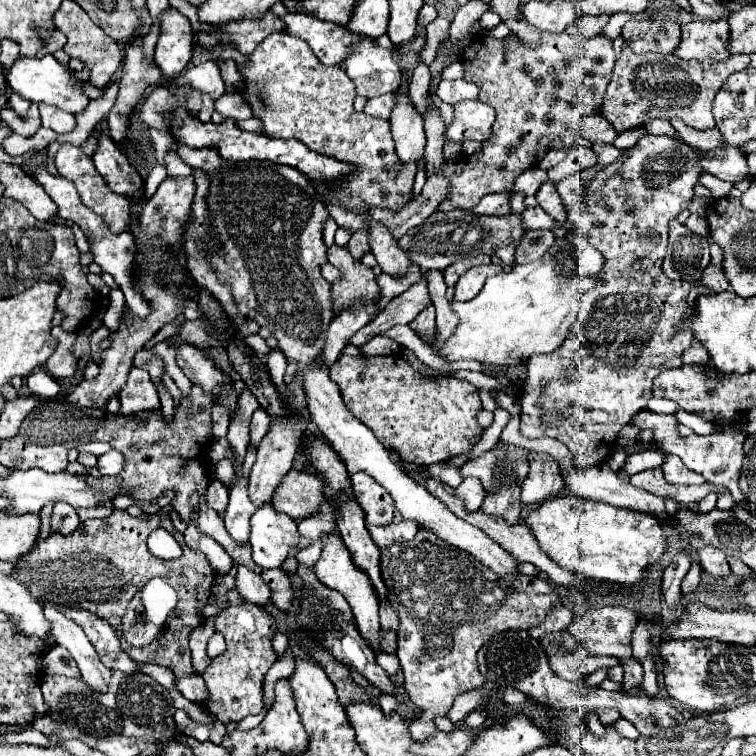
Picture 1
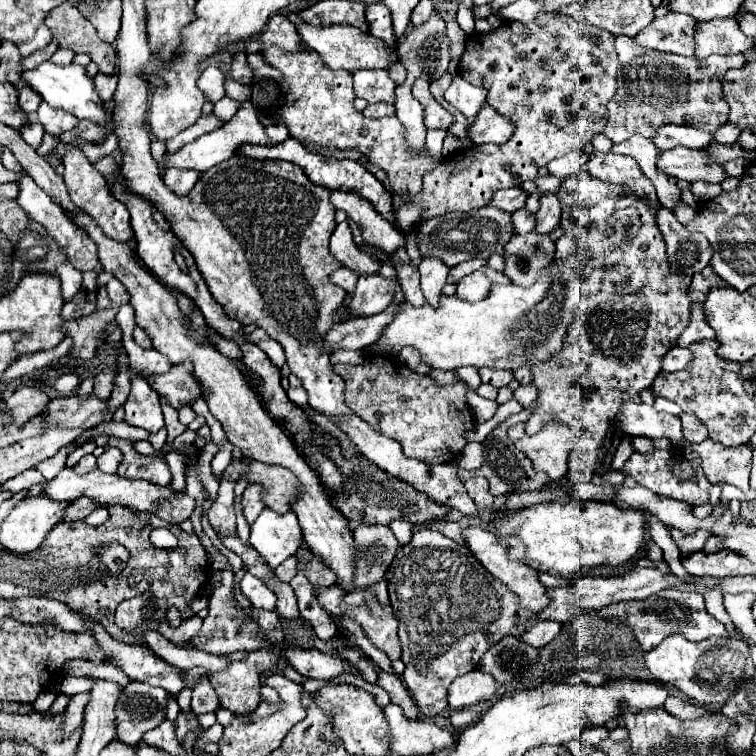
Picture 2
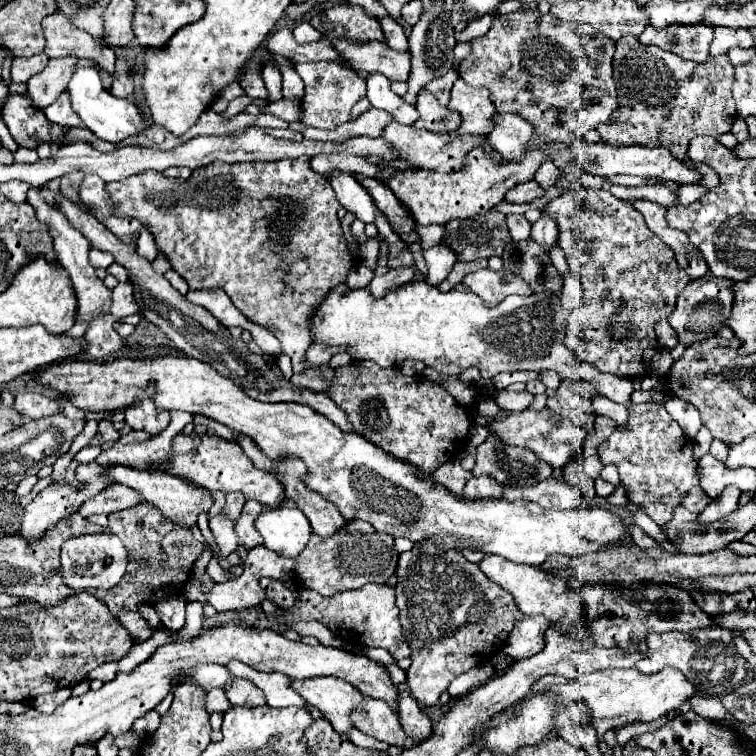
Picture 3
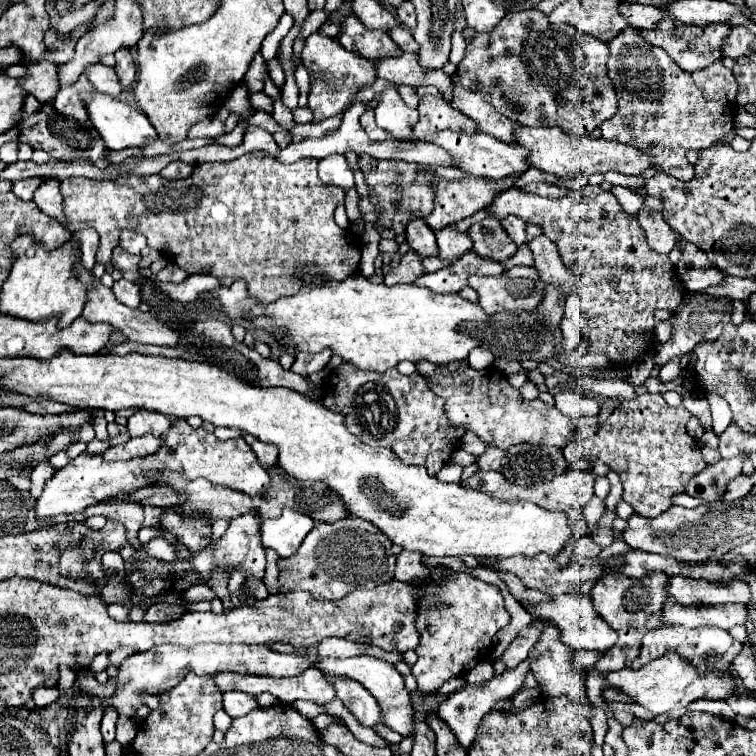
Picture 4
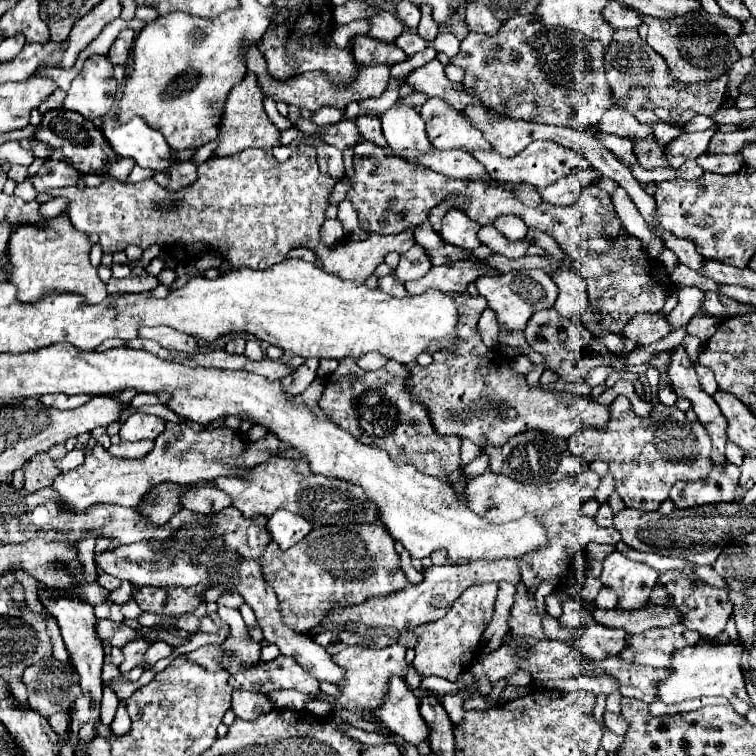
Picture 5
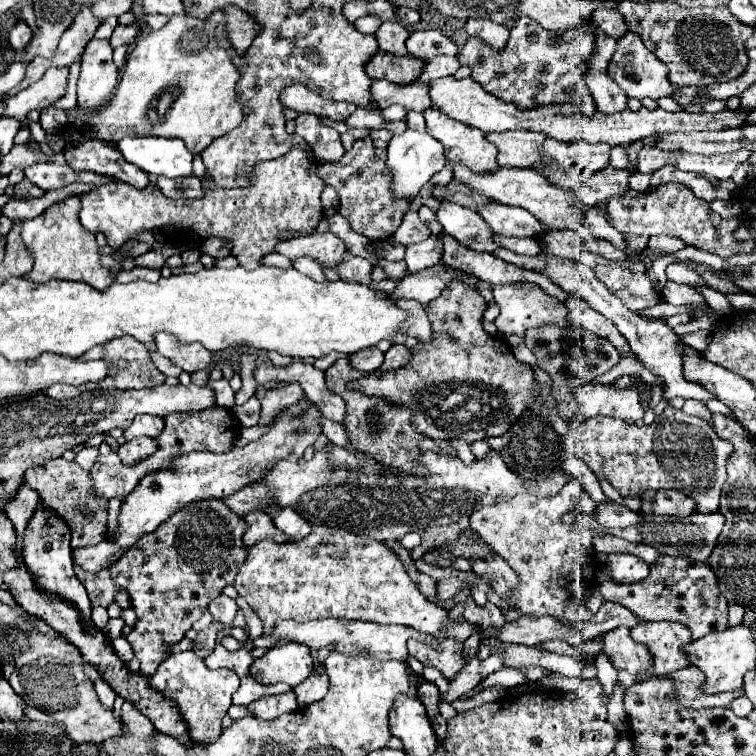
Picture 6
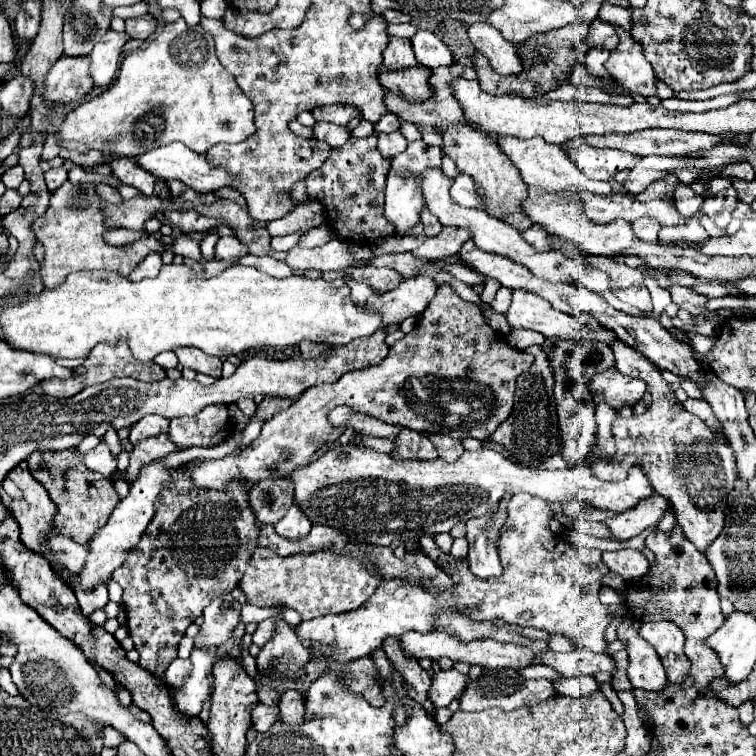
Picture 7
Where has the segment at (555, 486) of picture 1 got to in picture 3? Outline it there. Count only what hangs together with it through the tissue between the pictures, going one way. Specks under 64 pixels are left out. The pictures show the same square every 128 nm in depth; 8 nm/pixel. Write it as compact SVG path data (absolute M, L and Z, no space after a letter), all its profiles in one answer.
M544 408L544 410L508 412L504 418L498 416L492 422L490 430L492 430L492 434L498 434L500 440L506 442L506 444L510 444L510 446L522 446L522 448L532 450L540 460L548 462L554 468L564 468L572 460L572 454L586 440L586 428L574 426L568 418L548 412L548 408Z

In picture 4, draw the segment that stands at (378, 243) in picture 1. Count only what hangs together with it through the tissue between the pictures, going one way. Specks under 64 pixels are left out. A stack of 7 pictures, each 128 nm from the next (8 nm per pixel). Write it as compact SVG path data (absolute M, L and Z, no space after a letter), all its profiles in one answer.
M328 156L328 158L320 160L318 174L324 184L340 186L344 190L354 188L354 174L344 156Z

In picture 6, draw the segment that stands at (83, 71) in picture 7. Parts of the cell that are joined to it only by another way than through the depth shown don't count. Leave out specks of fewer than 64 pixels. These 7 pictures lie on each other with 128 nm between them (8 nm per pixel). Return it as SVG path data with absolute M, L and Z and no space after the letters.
M48 68L48 72L28 88L18 94L6 94L2 98L4 118L16 118L18 122L26 120L30 110L44 110L54 104L66 92L68 68Z

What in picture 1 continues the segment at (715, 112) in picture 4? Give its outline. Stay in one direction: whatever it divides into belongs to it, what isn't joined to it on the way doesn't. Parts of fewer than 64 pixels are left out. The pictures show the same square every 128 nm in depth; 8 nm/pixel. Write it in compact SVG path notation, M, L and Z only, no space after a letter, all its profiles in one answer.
M624 46L612 70L612 80L606 88L600 112L616 128L616 132L644 126L652 118L670 120L672 116L678 116L680 120L684 120L686 126L692 126L696 130L708 130L714 128L714 118L710 108L716 90L724 84L724 80L730 74L740 72L748 66L750 66L748 56L730 56L728 60L722 62L680 60L672 54L638 56L628 46Z

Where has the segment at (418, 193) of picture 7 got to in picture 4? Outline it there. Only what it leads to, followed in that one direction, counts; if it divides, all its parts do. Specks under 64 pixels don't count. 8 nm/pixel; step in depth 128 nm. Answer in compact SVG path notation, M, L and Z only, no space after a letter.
M388 86L376 96L376 122L380 128L388 130L394 140L408 140L414 124L418 122L418 110L406 106L396 88Z

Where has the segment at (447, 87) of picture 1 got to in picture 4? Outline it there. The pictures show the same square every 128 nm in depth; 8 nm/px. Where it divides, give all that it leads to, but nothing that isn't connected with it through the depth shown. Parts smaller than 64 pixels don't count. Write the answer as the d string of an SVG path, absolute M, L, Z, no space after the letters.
M456 84L450 106L472 118L480 132L490 134L502 142L512 142L512 128L516 128L516 122L496 112L496 108L492 108L492 104L486 102L480 92L466 90L464 86Z

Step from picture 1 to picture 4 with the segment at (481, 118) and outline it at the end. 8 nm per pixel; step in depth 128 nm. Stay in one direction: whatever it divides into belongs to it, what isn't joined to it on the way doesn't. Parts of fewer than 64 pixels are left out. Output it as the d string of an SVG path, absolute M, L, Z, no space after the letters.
M518 126L514 130L514 144L524 146L528 154L528 164L532 164L538 170L556 174L560 178L576 178L576 176L594 176L594 174L606 174L606 172L618 172L618 174L642 174L648 170L650 156L630 144L622 142L610 142L604 138L592 138L592 136L570 136L564 134L560 128L530 128L530 126Z

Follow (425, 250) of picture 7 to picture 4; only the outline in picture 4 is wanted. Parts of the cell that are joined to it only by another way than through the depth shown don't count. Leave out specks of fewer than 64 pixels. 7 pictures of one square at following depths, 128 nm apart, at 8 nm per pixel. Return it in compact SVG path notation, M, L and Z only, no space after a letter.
M408 252L406 256L402 256L400 266L392 268L386 276L384 276L384 284L386 286L394 286L394 284L408 284L414 282L416 278L420 278L424 274L422 268L422 258L416 252Z

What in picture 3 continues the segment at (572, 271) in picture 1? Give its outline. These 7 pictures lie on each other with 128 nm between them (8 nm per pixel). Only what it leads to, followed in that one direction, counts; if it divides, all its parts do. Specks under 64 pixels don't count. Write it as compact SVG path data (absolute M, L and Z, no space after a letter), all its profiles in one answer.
M424 280L396 288L380 300L374 300L368 288L350 290L340 284L312 318L312 336L314 342L346 344L354 360L372 360L382 368L400 366L402 360L412 358L442 374L460 374L470 366L478 366L486 380L500 372L540 372L550 368L564 378L590 380L600 394L628 410L634 406L634 386L630 380L602 374L591 364L576 360L566 348L566 312L562 310L560 294L512 294L498 306L488 308L476 294L458 290L440 292L438 288L428 288Z

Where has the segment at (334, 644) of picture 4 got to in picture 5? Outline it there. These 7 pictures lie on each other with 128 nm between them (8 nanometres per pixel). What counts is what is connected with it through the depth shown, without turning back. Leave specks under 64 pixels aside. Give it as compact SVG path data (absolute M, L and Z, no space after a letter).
M392 644L388 648L382 650L372 650L372 648L362 648L362 646L348 646L344 650L340 650L338 654L332 656L332 660L336 660L336 664L342 664L344 670L348 672L348 680L344 684L344 688L340 688L342 696L338 698L338 704L350 712L354 712L356 716L360 716L364 710L368 710L370 720L378 722L376 716L372 714L372 708L376 708L376 704L384 698L386 692L386 682L388 676L406 676L408 670L408 662L404 660L406 648L400 648L398 644Z

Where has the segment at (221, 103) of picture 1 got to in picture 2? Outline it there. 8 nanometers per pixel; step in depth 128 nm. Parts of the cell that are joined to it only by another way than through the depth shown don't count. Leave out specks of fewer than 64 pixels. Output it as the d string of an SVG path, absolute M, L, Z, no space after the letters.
M250 100L240 102L238 112L232 116L230 122L226 122L222 128L208 132L204 136L200 136L198 140L186 144L182 150L178 150L174 156L164 156L164 164L166 168L186 168L186 170L196 170L196 172L206 172L208 168L232 158L236 154L236 148L240 144L270 144L270 140L264 134L264 126L258 120L258 110L254 108L254 104Z

